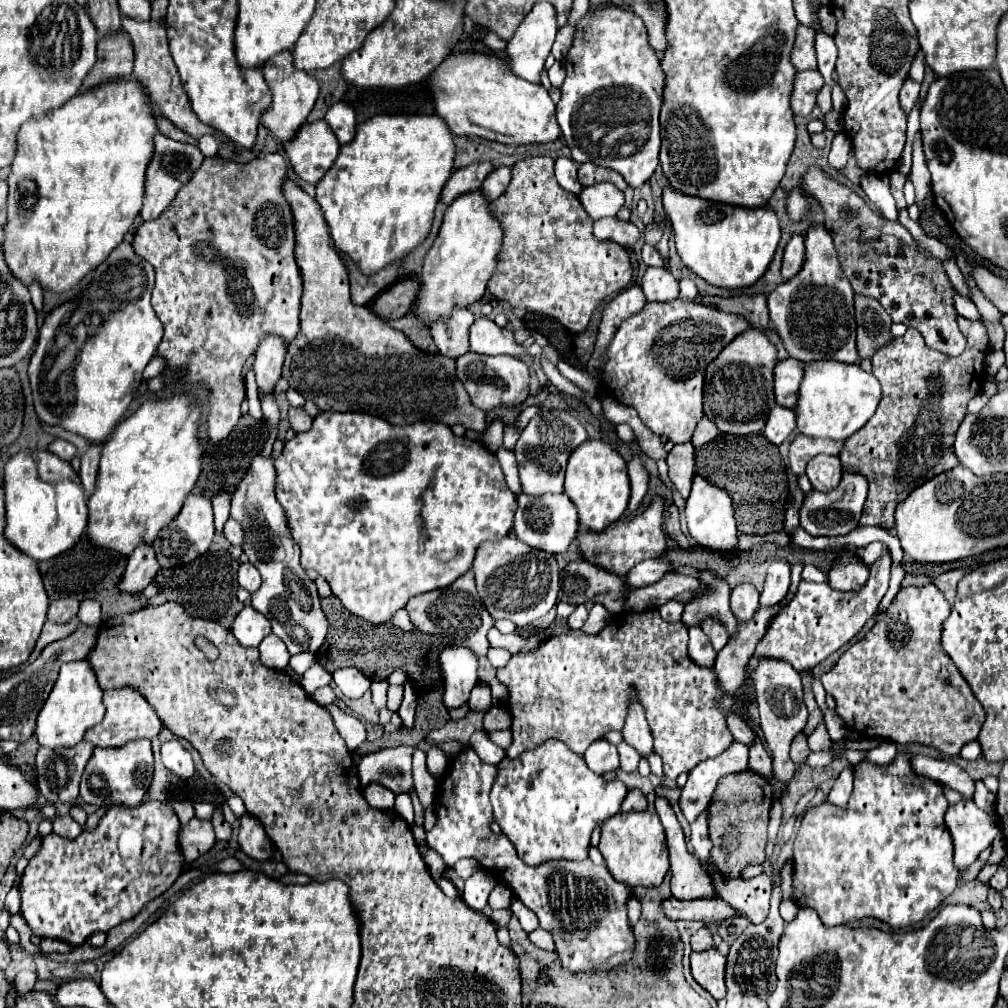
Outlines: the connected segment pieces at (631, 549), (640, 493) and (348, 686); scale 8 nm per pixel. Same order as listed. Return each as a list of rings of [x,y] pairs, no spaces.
[[[656,496],[652,500],[652,508],[646,508],[642,514],[634,518],[620,518],[616,524],[608,526],[604,532],[592,532],[592,530],[578,530],[576,542],[578,548],[590,564],[604,568],[612,574],[626,576],[630,568],[634,568],[638,562],[662,556],[666,552],[666,532],[662,528],[662,514],[664,514],[664,498]]]
[[[632,458],[628,462],[628,478],[630,478],[630,488],[632,488],[630,502],[628,502],[628,514],[632,514],[648,490],[648,472],[638,458]]]
[[[340,668],[332,674],[332,678],[346,698],[360,698],[370,690],[370,680],[358,668]]]

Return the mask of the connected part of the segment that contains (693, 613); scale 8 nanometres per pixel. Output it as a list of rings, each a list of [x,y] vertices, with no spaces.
[[[702,572],[700,582],[710,584],[712,592],[710,594],[696,592],[696,598],[684,606],[682,622],[686,626],[692,626],[692,624],[698,624],[698,620],[706,620],[708,616],[716,616],[716,618],[724,620],[724,626],[728,628],[730,636],[734,636],[738,620],[730,612],[730,604],[728,604],[730,588],[726,586],[724,580],[720,580],[718,576],[714,576],[710,572]]]

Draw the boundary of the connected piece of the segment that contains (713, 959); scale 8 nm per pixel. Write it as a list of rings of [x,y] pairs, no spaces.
[[[710,948],[706,952],[692,952],[690,956],[692,962],[692,976],[694,980],[708,990],[716,1000],[726,996],[726,986],[724,986],[724,966],[726,966],[726,956],[722,956],[716,948]]]

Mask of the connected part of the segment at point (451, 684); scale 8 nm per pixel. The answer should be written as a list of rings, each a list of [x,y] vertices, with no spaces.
[[[446,646],[440,652],[440,670],[444,676],[444,706],[460,706],[460,700],[468,700],[470,690],[478,682],[478,656],[468,646]]]

